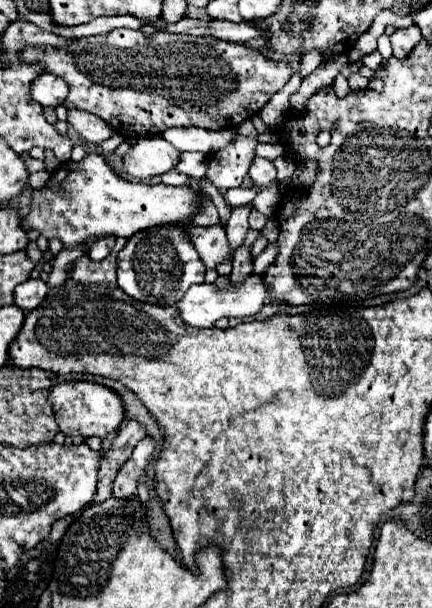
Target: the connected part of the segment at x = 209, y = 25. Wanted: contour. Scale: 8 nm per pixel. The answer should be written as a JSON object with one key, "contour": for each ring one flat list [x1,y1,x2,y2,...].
{"contour":[[182,17,180,21,162,27,166,33,178,33,178,35,194,35,194,37,218,37,222,41,234,41,234,43,246,43,250,39,262,37,264,31,254,27,248,21,242,23,230,23,230,21,200,21,200,19,188,19]]}

